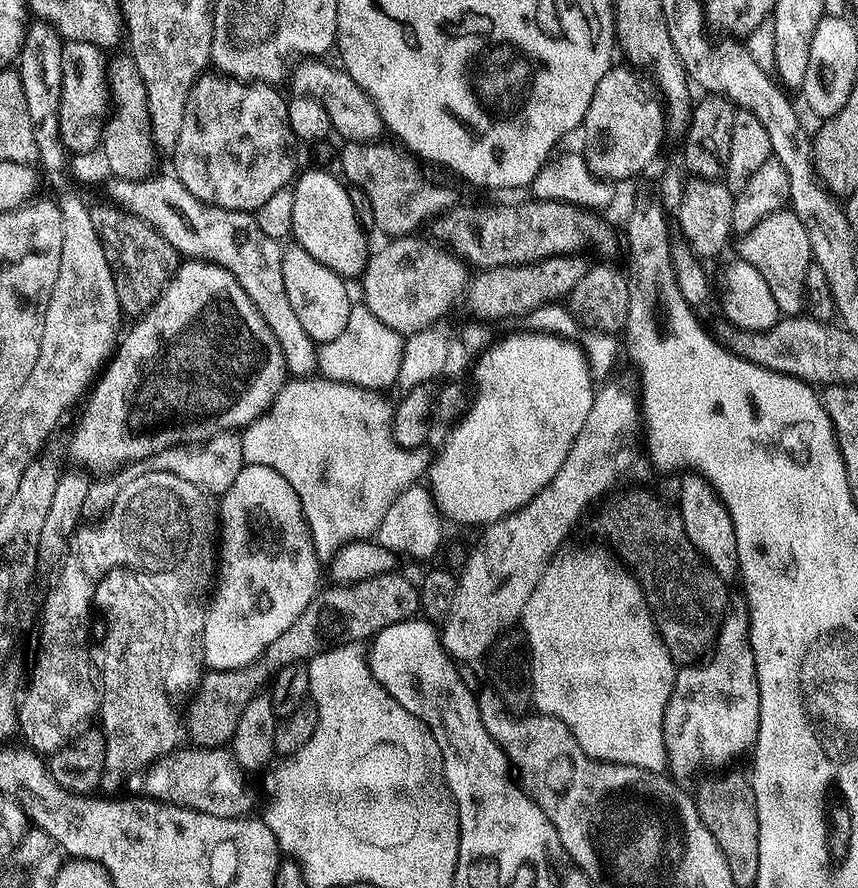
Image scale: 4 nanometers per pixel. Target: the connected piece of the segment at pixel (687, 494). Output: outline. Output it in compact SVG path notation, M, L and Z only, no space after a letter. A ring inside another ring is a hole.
M684 474L680 480L680 504L678 511L682 518L682 526L686 530L686 538L698 550L698 554L720 575L725 582L735 581L740 575L738 562L738 542L734 538L734 522L730 522L730 514L721 502L720 496L702 476Z

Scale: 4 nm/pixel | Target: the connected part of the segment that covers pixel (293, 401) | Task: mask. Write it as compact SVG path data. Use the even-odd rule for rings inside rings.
M319 374L289 379L259 418L239 433L245 464L270 466L294 486L321 565L331 565L344 544L375 537L386 510L398 494L423 481L434 459L433 449L403 448L392 433L393 405L387 395L358 384L344 384Z

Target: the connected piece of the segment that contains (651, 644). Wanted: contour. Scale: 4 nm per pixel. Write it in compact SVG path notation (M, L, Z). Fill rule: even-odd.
M607 547L570 548L557 552L556 557L552 559L551 566L546 570L546 574L542 574L538 586L534 586L534 594L530 594L530 602L526 602L526 610L522 617L522 634L527 638L532 651L532 702L535 711L562 721L570 730L570 734L574 734L578 746L582 746L582 750L590 758L608 760L611 764L633 764L651 772L661 771L666 760L662 735L664 711L676 681L678 665L666 650L664 639L652 620L652 611L648 608L639 579Z

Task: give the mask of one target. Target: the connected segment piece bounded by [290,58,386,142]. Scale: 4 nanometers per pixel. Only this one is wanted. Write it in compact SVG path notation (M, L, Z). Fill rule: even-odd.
M304 58L299 62L301 64L290 72L293 88L291 91L320 100L322 106L326 106L326 114L330 114L333 133L337 137L340 135L341 141L372 142L383 137L380 135L385 135L384 120L378 114L374 102L365 94L362 86L358 86L358 82L350 78L350 74L344 71L343 67L331 68L330 65L323 64L325 61L320 58Z

